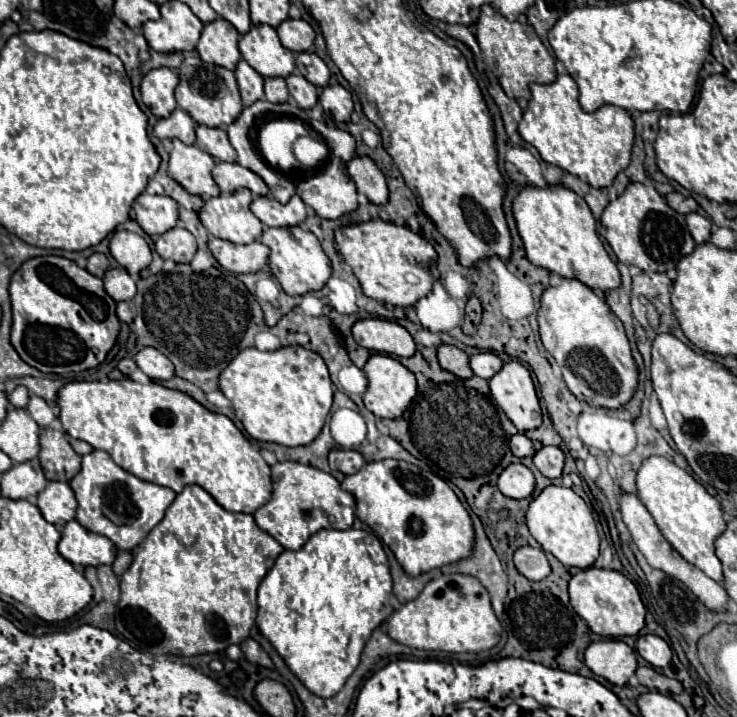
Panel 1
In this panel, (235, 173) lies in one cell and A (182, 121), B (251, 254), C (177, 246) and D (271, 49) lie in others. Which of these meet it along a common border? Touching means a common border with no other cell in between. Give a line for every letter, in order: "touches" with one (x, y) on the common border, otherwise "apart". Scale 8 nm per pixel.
A: apart
B: apart
C: apart
D: apart

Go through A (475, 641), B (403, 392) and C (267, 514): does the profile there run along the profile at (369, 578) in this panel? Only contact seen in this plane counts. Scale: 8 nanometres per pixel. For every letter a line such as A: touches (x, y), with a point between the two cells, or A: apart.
A: touches (389, 616)
B: apart
C: touches (315, 532)

